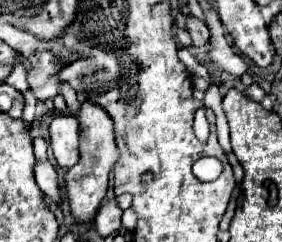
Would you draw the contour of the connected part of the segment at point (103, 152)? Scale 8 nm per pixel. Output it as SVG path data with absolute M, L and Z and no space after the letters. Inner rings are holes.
M84 101L78 111L78 119L80 119L80 127L82 127L82 131L80 131L80 135L82 135L80 163L76 167L68 169L68 173L64 177L64 189L66 189L66 197L68 197L70 211L72 211L74 219L78 223L88 223L88 221L94 221L96 211L98 211L102 199L106 197L108 177L116 163L118 147L114 141L114 125L102 107L96 107L94 103Z

